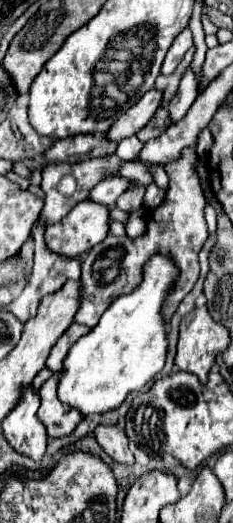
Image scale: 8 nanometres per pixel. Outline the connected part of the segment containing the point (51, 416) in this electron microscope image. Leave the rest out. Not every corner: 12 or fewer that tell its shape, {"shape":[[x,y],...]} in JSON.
{"shape":[[58,375],[42,387],[42,419],[48,437],[66,437],[82,421],[56,395]]}

